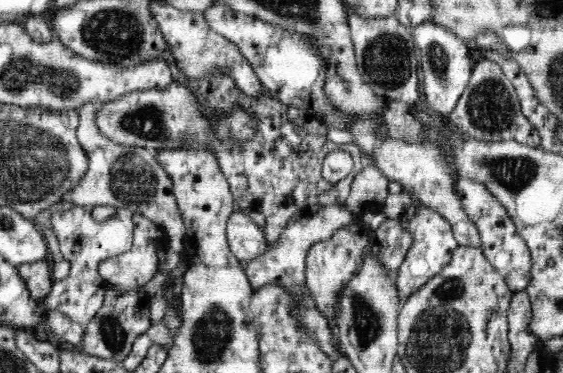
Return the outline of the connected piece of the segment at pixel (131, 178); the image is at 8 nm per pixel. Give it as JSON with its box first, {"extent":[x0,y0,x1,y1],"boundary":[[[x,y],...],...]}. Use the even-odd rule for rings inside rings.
{"extent":[58,102,186,253],"boundary":[[[90,102],[78,110],[76,134],[85,150],[88,166],[78,184],[67,190],[58,201],[71,201],[74,206],[111,205],[116,209],[125,208],[133,214],[138,213],[155,222],[167,234],[168,247],[177,253],[184,250],[186,233],[171,177],[156,161],[155,152],[142,147],[129,147],[112,143],[94,125],[94,115],[101,104]]]}

